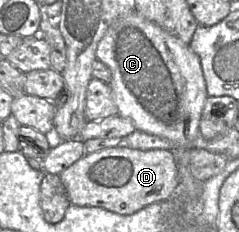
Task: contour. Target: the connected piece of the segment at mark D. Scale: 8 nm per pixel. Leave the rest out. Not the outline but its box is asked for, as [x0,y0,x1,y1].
[59,147,178,215]

